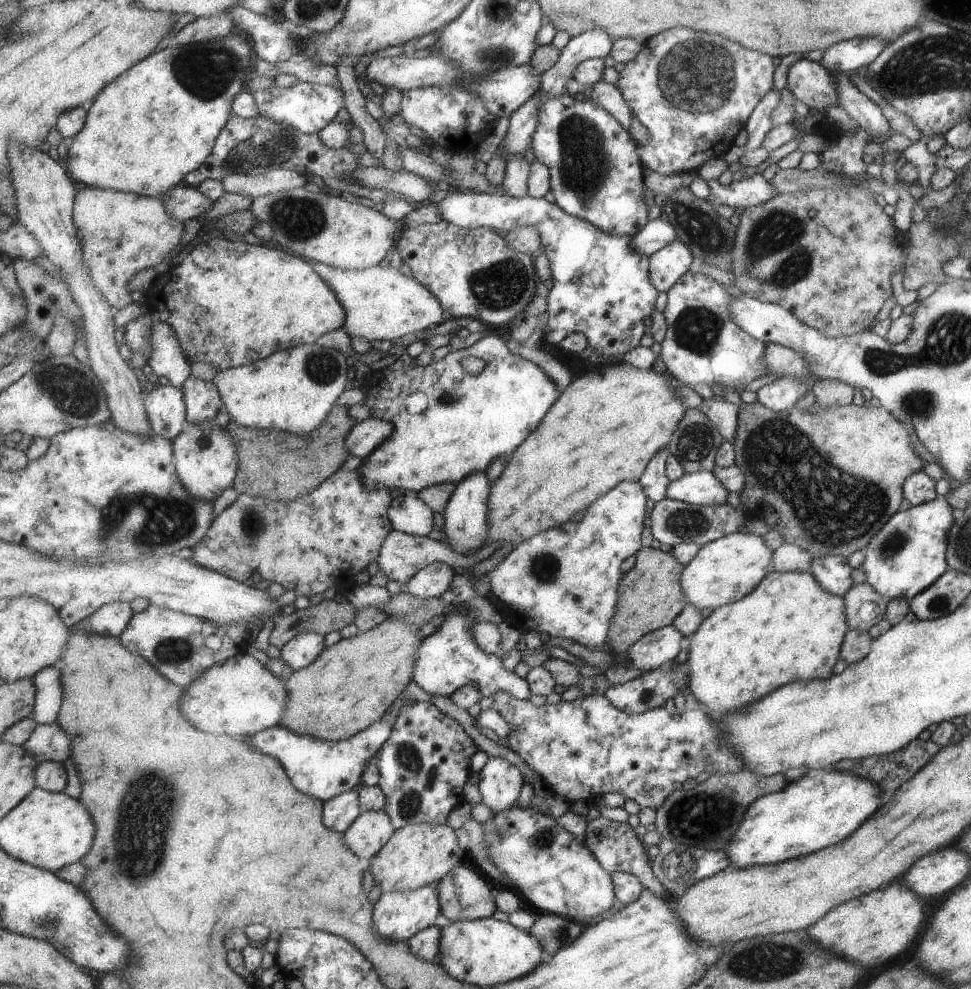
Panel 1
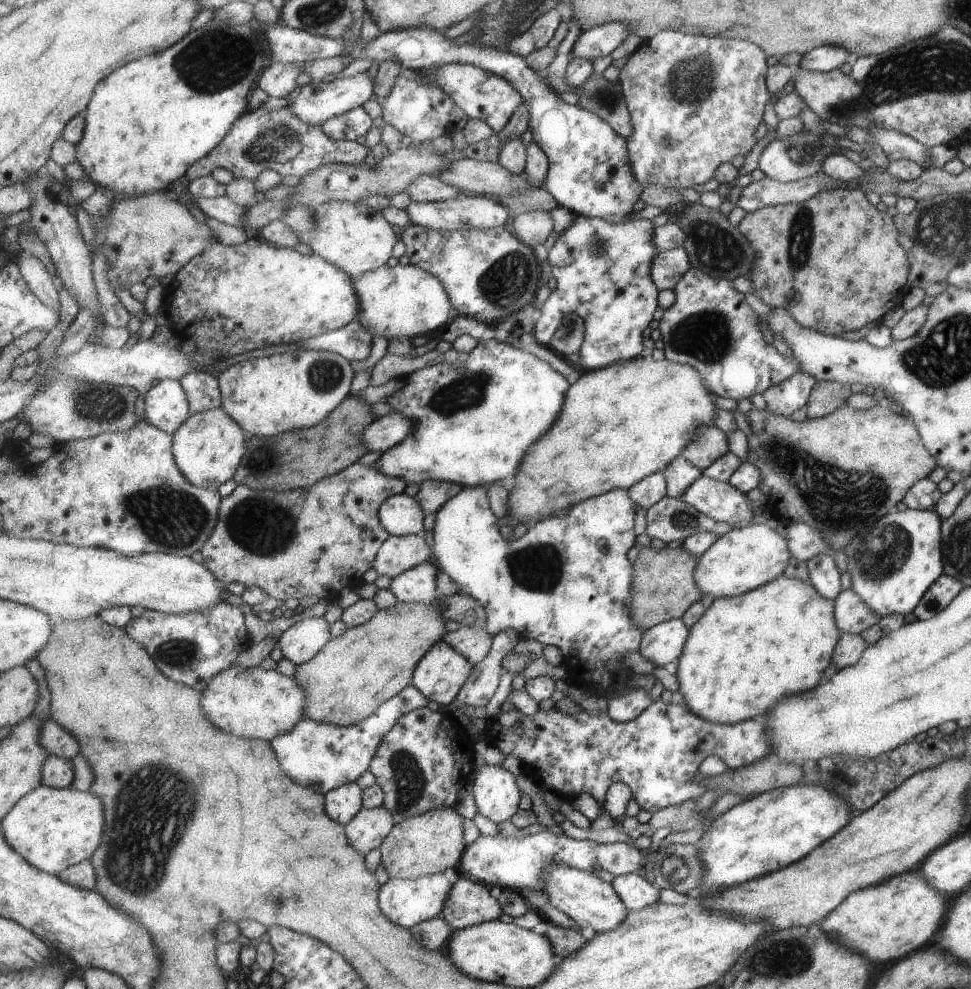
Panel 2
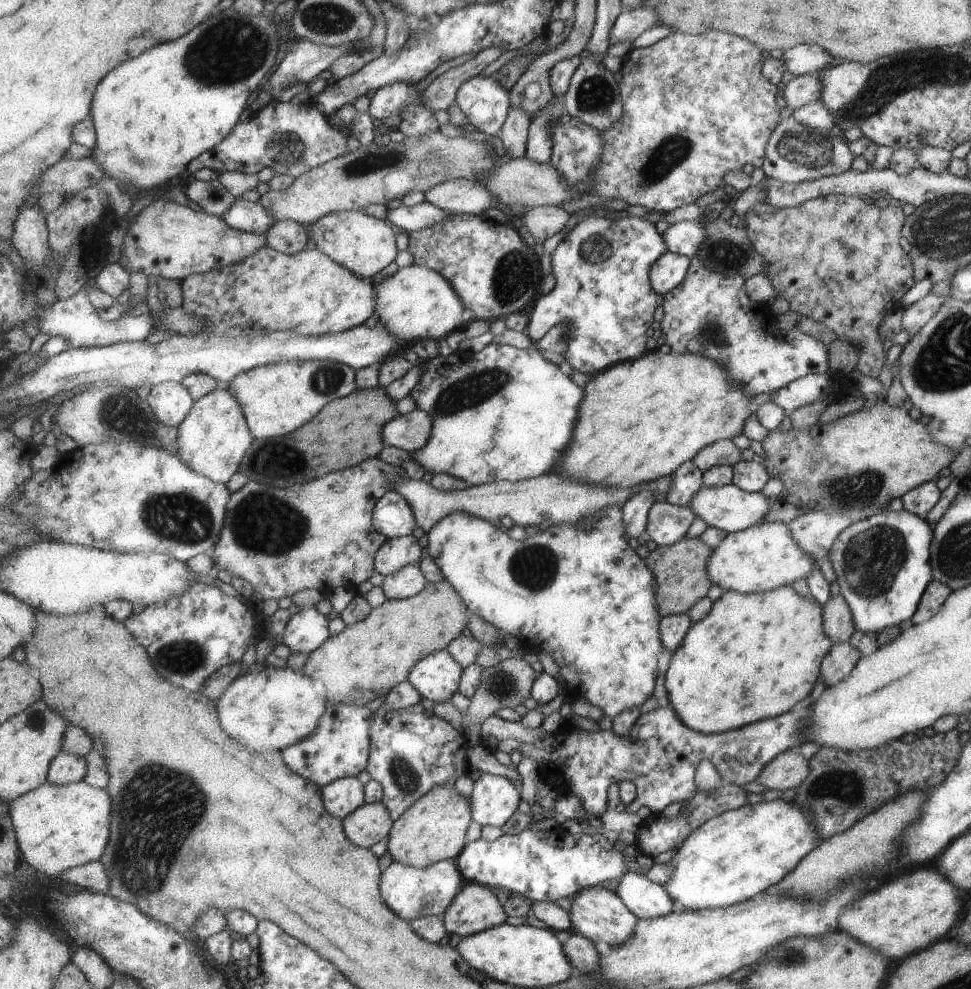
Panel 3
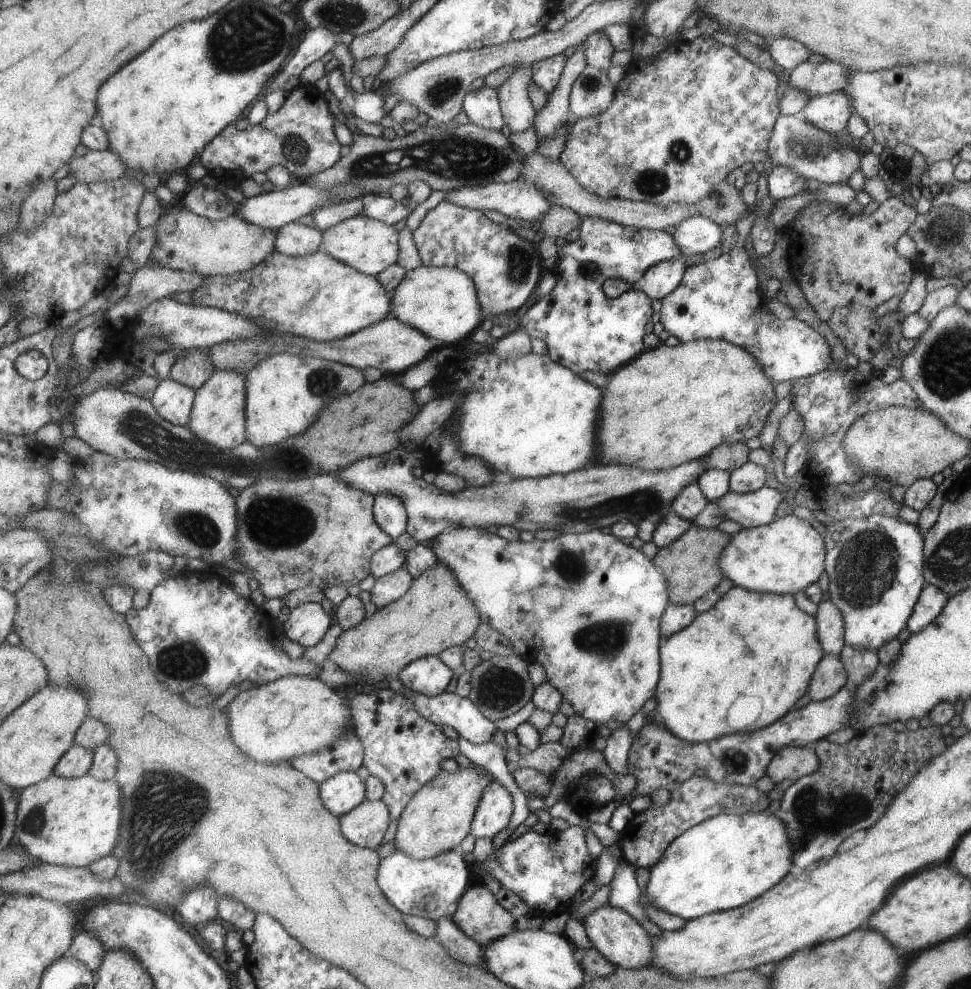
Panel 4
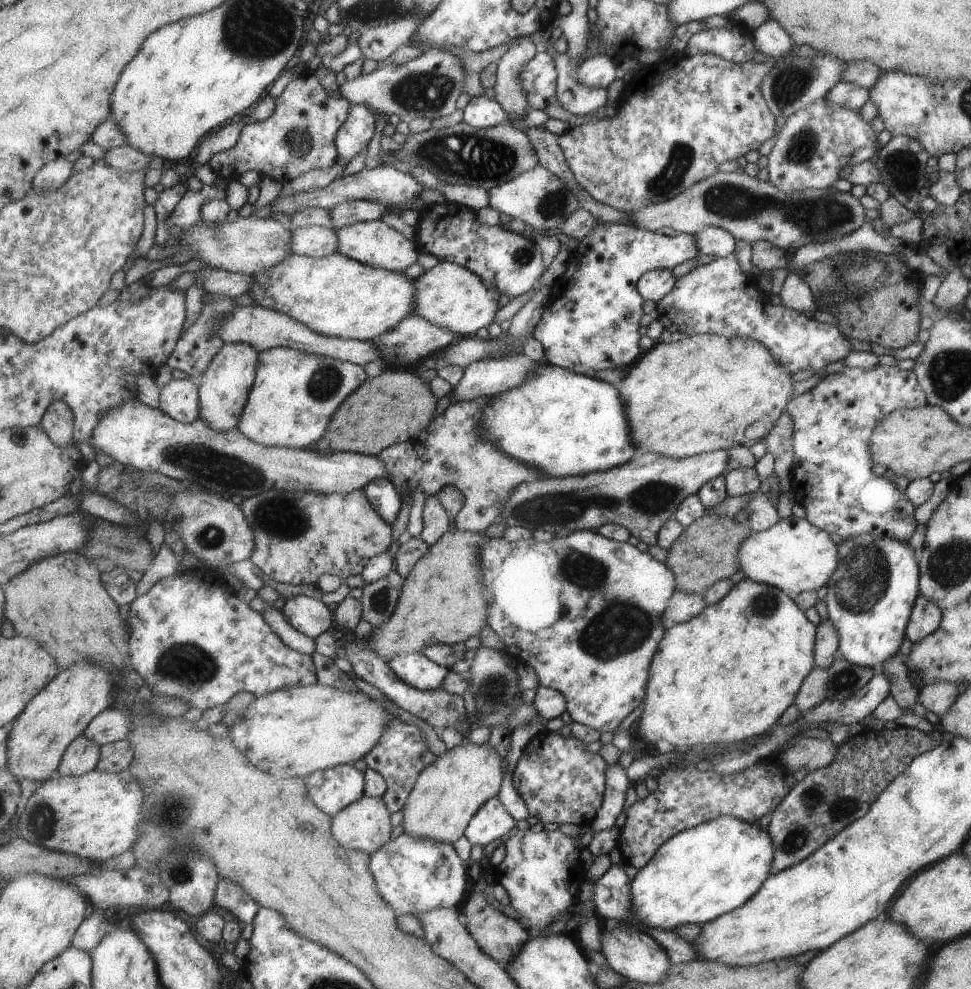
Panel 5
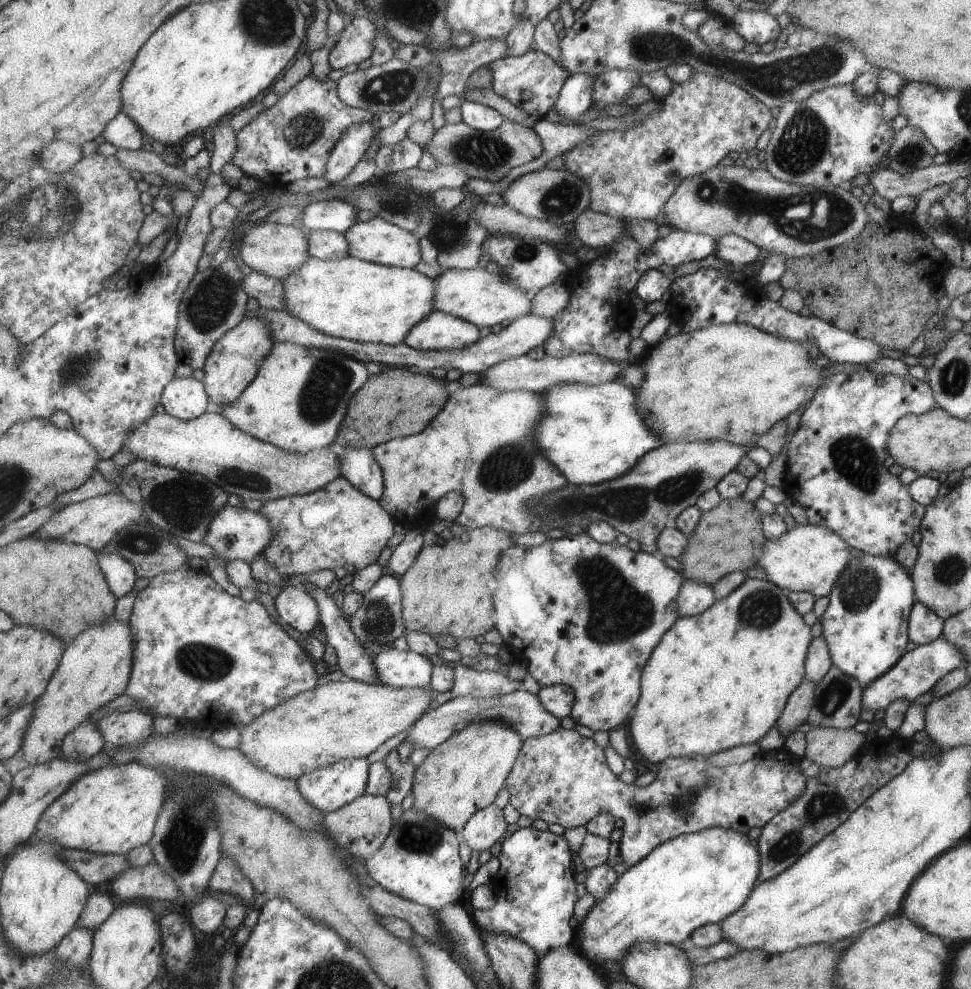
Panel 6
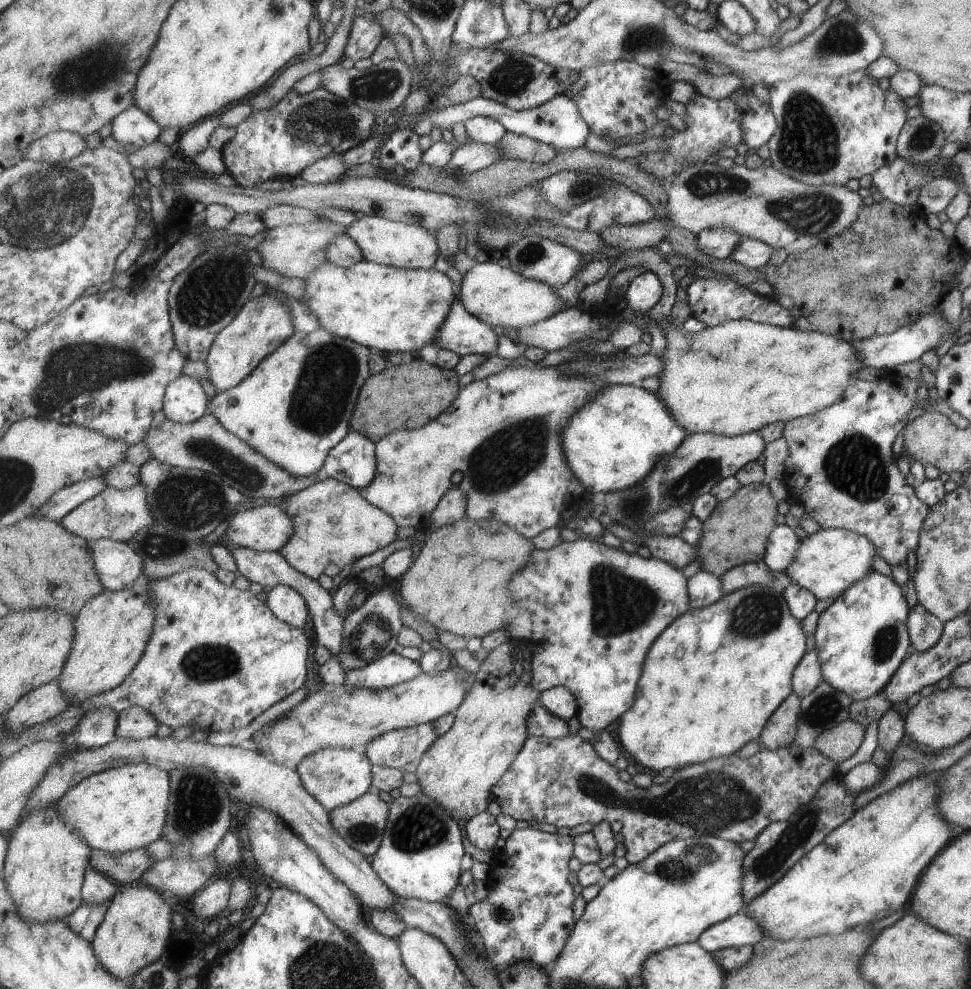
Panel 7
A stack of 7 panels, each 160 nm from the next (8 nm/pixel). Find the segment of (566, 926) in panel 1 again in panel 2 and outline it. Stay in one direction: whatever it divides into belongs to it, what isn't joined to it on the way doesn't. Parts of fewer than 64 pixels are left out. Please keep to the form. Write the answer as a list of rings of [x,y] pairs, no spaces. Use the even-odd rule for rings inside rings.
[[[545,919],[535,928],[534,932],[549,936],[551,942],[554,942],[555,954],[563,959],[569,958],[573,952],[583,950],[583,946],[589,942],[579,929],[563,928]]]

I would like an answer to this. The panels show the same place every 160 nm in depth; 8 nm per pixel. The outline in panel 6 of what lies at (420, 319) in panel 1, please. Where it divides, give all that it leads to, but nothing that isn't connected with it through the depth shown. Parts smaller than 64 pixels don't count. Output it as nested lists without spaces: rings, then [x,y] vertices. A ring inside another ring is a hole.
[[[494,265],[486,268],[443,270],[435,278],[435,282],[434,310],[456,316],[479,328],[493,328],[503,320],[513,322],[516,318],[532,312],[534,293],[515,286],[503,274],[496,272]]]

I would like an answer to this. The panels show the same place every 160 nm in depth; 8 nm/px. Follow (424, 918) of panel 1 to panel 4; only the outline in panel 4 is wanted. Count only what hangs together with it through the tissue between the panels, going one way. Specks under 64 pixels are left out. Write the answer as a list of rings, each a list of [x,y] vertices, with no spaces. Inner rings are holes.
[[[396,849],[382,859],[379,865],[379,886],[395,904],[395,908],[401,910],[405,916],[415,915],[438,921],[452,912],[469,888],[471,870],[467,866],[468,859],[463,852],[456,849],[430,859],[415,859]]]

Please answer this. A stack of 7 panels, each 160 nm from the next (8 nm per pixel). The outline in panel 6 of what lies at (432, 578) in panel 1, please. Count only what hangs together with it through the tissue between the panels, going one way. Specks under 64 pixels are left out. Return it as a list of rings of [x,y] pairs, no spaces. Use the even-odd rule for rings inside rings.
[[[387,571],[377,584],[364,594],[363,606],[349,618],[360,643],[372,654],[374,660],[383,651],[391,648],[391,644],[399,636],[405,636],[402,597],[402,579]]]

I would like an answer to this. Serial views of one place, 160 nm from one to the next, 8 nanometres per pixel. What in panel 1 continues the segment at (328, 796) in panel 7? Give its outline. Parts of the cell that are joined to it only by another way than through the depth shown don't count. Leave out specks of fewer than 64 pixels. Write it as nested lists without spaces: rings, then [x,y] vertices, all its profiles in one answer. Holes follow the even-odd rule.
[[[358,787],[335,796],[324,804],[324,822],[328,828],[345,833],[362,814]]]

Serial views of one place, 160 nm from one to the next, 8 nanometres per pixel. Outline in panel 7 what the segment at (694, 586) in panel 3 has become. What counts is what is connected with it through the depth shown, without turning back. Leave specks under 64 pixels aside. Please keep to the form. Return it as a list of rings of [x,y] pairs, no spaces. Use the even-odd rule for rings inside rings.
[[[761,482],[741,485],[729,498],[717,502],[712,513],[702,522],[699,540],[693,546],[700,570],[719,578],[731,567],[763,560],[769,534],[776,524],[777,503],[768,486]]]

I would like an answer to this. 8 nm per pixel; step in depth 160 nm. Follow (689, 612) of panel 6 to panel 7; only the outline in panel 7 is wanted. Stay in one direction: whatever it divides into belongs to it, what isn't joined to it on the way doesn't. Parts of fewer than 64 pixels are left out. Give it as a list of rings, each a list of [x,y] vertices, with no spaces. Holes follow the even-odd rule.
[[[698,571],[688,580],[686,587],[691,609],[709,606],[722,595],[722,583],[718,577],[707,571]]]

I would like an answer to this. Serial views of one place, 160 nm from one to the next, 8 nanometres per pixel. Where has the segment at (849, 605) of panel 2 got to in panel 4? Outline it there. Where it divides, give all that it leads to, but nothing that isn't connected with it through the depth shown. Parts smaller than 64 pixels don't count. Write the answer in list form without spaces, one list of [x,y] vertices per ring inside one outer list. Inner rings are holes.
[[[829,599],[819,601],[814,619],[823,654],[839,655],[844,644],[844,620],[839,609]]]

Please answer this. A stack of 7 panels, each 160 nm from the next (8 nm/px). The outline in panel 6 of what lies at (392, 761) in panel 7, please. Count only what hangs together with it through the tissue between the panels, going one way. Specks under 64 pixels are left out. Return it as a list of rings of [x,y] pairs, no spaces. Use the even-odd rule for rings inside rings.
[[[525,690],[515,691],[506,695],[492,697],[457,697],[449,699],[436,709],[424,714],[411,728],[403,742],[413,743],[412,748],[429,748],[443,744],[455,732],[469,728],[472,724],[483,721],[501,721],[507,727],[518,732],[524,741],[535,736],[543,736],[561,728],[561,719],[552,715],[545,707],[538,695]]]

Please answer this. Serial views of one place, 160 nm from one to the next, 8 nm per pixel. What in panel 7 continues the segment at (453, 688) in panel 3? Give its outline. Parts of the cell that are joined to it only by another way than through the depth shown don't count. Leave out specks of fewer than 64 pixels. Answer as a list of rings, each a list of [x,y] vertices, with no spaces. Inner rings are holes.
[[[394,651],[360,669],[348,671],[347,683],[354,687],[379,690],[413,680],[422,670],[422,664]]]

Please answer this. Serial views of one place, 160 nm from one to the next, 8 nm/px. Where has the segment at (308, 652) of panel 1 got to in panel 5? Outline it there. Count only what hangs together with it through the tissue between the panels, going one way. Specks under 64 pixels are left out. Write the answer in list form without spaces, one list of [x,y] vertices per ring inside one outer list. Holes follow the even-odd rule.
[[[297,595],[289,598],[282,611],[291,626],[315,640],[335,624],[329,606],[311,596]]]

